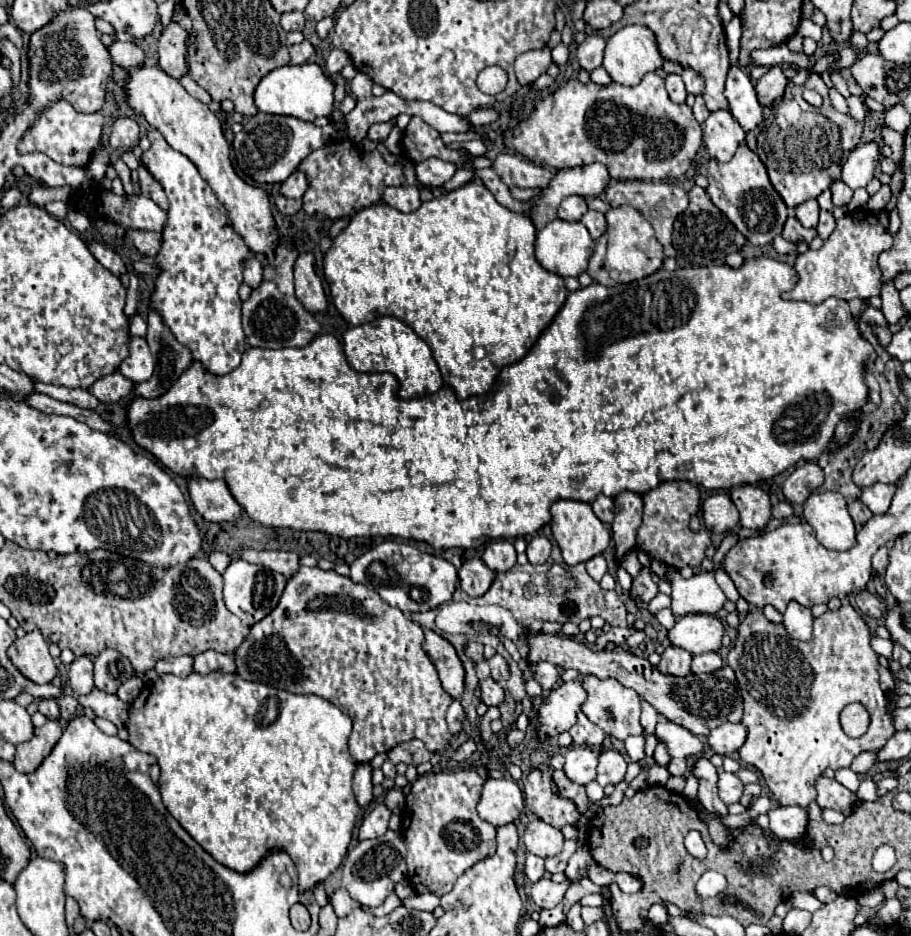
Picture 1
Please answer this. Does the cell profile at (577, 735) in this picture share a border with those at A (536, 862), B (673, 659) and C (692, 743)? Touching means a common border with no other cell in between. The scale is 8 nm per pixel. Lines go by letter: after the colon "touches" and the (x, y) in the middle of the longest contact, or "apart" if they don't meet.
A: apart
B: apart
C: apart

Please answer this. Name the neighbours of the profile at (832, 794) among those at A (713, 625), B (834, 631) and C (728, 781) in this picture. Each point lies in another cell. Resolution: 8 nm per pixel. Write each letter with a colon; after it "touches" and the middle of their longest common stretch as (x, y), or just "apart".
A: apart
B: touches (814, 787)
C: apart

